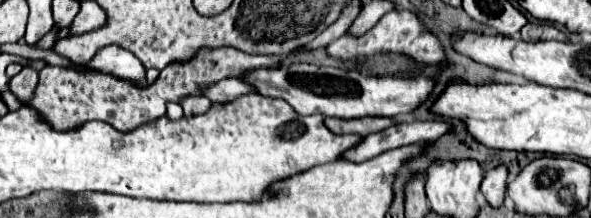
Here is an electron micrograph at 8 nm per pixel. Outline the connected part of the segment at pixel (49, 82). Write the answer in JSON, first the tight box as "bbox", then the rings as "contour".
{"bbox":[25,47,297,131],"contour":[[[221,47],[199,53],[189,63],[175,63],[165,67],[157,81],[147,85],[147,89],[137,89],[129,81],[121,81],[109,73],[89,71],[81,73],[75,69],[63,69],[45,65],[39,71],[39,85],[33,97],[25,103],[31,109],[39,109],[43,121],[47,121],[53,129],[79,129],[79,125],[87,121],[107,121],[119,131],[131,131],[147,121],[155,121],[155,117],[163,117],[167,103],[181,103],[187,95],[203,95],[203,89],[209,85],[230,77],[240,78],[245,72],[265,67],[279,67],[285,59],[293,57],[297,51],[287,57],[265,57],[265,55],[247,55],[233,47]]]}

